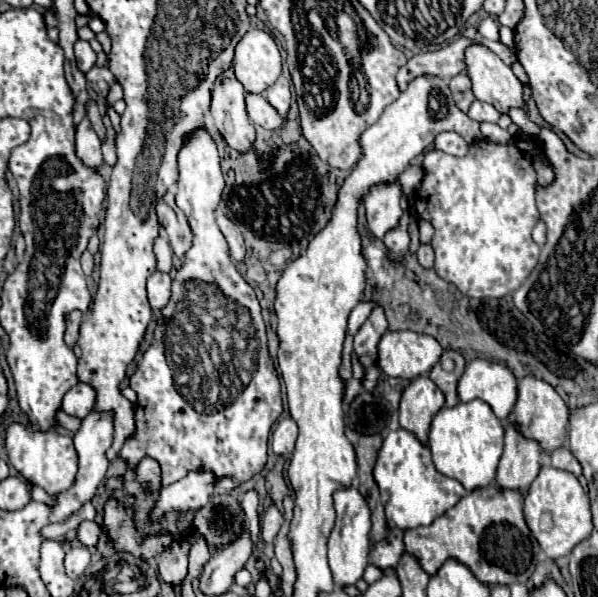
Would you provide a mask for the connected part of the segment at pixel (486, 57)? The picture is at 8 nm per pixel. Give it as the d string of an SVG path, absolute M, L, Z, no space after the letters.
M475 44L465 52L467 74L473 82L473 94L481 102L489 102L499 114L511 108L523 108L523 84L513 70L491 50Z

